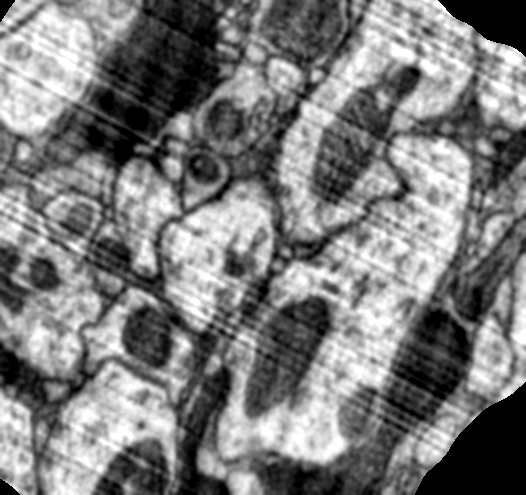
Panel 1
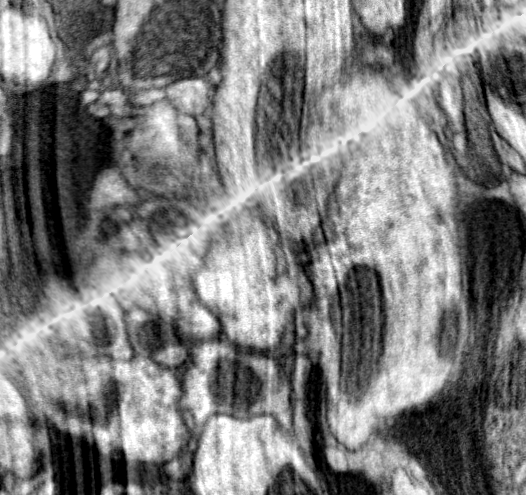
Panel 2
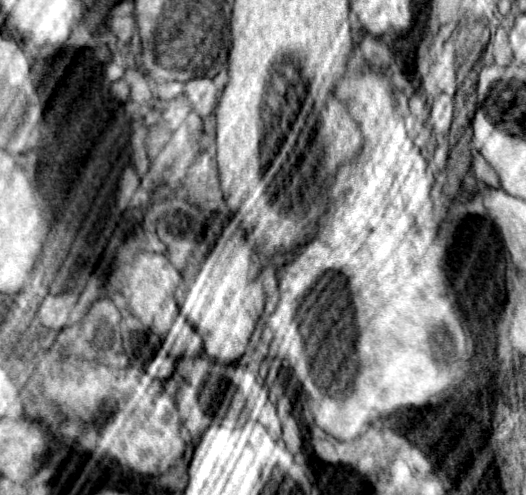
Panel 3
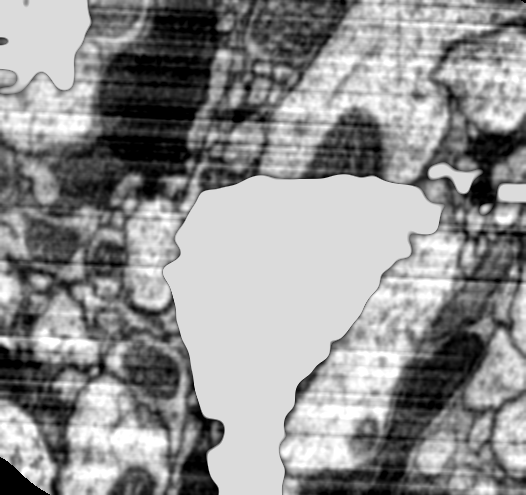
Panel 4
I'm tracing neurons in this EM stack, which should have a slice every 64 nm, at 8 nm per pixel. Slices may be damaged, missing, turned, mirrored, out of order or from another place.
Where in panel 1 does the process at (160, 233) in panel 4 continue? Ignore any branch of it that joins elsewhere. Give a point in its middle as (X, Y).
(144, 200)

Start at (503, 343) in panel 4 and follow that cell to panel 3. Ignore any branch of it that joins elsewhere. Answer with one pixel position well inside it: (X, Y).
(524, 225)

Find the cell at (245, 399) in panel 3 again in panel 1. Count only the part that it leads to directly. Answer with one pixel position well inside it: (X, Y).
(136, 329)

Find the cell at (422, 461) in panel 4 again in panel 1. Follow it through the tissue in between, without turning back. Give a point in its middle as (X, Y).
(438, 439)

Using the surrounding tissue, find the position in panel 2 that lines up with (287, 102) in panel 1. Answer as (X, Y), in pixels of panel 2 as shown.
(207, 115)

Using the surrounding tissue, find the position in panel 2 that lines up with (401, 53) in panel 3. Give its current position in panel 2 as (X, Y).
(399, 53)

